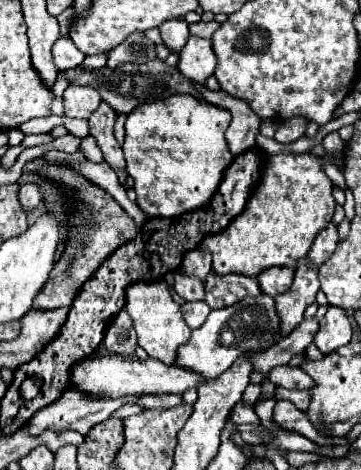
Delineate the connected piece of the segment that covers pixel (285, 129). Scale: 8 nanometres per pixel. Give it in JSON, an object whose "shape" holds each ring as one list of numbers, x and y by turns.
{"shape":[[293,116,289,120,283,120,275,132,275,140,281,142,281,144,289,144,301,136,305,136,305,130,307,130,307,124,311,120,307,120,305,116]]}

